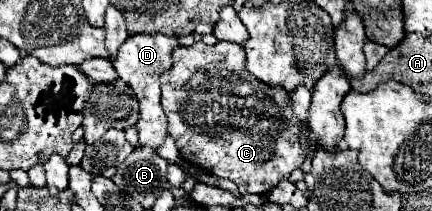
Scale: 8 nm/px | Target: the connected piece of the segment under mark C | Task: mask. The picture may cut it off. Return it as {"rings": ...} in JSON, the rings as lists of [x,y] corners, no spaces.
{"rings":[[[198,41],[190,47],[174,49],[172,67],[160,77],[162,109],[168,117],[168,133],[176,141],[182,159],[216,177],[234,181],[242,195],[266,195],[280,179],[290,177],[290,173],[304,163],[306,153],[300,147],[302,123],[292,113],[290,95],[284,89],[270,89],[256,77],[250,77],[244,61],[244,47],[230,41],[220,41],[214,47]]]}

